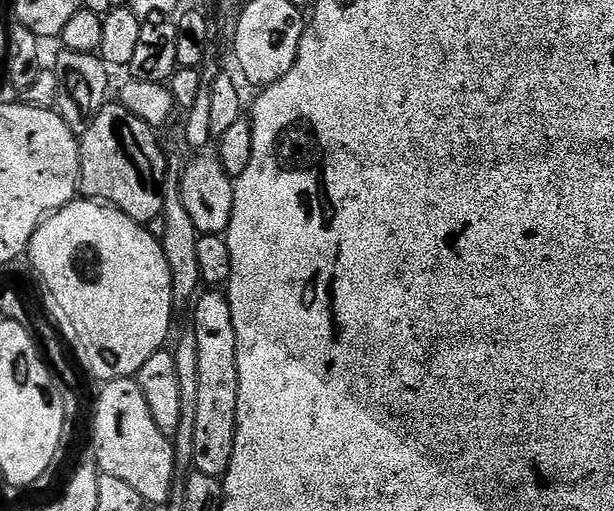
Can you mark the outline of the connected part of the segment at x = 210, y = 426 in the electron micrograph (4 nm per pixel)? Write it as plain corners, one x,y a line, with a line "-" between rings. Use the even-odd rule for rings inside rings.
217,292
209,293
213,294
202,293
200,295
199,303
201,302
201,310
197,310
193,314
194,320
197,321
195,323
195,329
202,364
201,384
205,388
202,388
199,392
199,408
195,412
195,444
191,448
191,456
193,457
192,469
203,476
215,476
216,478
224,479
225,473
231,468
231,456
235,452
239,396
237,395
236,389
234,389
235,350
233,344
233,325
231,324
231,316
227,309
227,302
222,295
220,298
-
216,366
221,366
221,374
225,377
221,382
221,386
225,390
209,390
209,385
217,378

